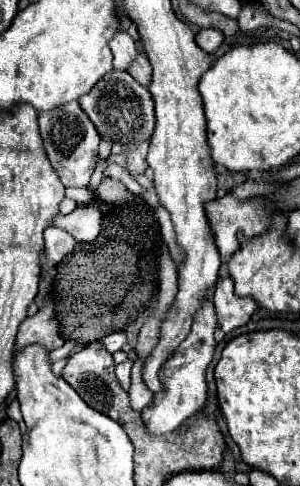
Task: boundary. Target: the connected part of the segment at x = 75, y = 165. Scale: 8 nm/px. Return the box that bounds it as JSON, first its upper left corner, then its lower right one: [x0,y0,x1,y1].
[38,102,100,186]

